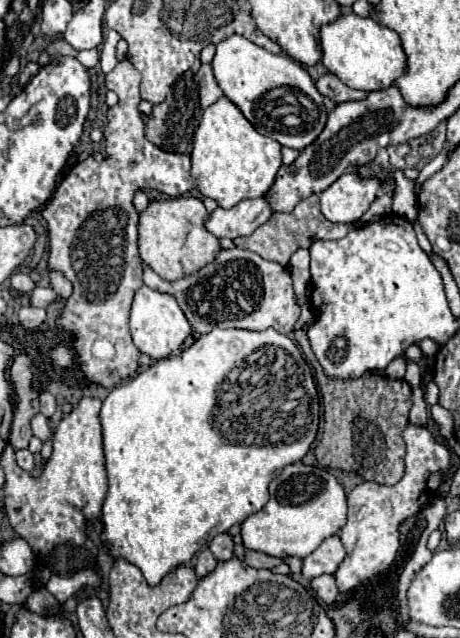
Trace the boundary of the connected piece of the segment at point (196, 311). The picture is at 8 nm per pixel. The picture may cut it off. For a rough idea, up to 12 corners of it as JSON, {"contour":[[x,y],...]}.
{"contour":[[240,247],[186,279],[144,267],[196,333],[290,335],[300,317],[288,269]]}

